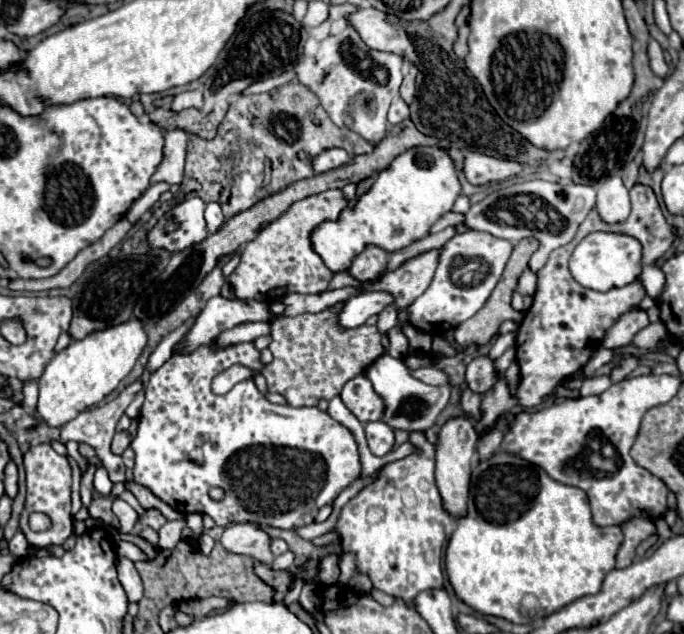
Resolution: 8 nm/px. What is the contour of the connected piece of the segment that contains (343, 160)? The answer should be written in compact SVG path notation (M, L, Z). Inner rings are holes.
M331 148L331 150L327 150L327 152L323 152L323 154L319 154L319 156L315 158L313 168L315 168L317 174L323 174L323 172L329 172L329 170L335 170L335 168L345 166L345 164L349 164L351 160L353 160L353 158L351 158L345 150L341 150L341 148Z

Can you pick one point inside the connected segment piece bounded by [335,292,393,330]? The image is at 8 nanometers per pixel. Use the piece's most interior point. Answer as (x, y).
(356, 311)

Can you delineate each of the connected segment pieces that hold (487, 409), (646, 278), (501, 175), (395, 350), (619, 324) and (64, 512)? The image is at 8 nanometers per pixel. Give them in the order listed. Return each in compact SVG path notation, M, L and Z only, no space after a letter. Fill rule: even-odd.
M503 378L497 380L495 388L491 392L487 392L483 396L483 402L481 402L481 418L479 422L475 424L475 430L479 434L485 434L487 430L493 428L493 424L497 422L497 418L505 412L509 412L513 406L517 406L517 398L513 398L507 390L507 384Z
M646 265L642 269L642 280L646 294L652 298L659 295L665 283L665 275L656 265Z
M469 152L465 156L465 176L471 184L489 184L501 182L511 176L517 176L523 170L523 164L515 160L501 160L479 152Z
M395 326L395 328L389 330L389 342L391 342L389 354L393 358L403 358L407 354L407 338L403 336L403 332L401 332L399 326Z
M635 310L635 312L625 312L607 332L603 338L603 346L605 348L623 348L629 346L633 336L643 330L645 326L649 326L649 318L645 314L645 310Z
M39 444L23 454L23 468L27 472L27 502L21 514L21 530L31 546L43 548L49 544L63 544L71 534L71 466L67 456L57 454L49 444ZM29 512L45 512L53 526L45 532L29 530Z

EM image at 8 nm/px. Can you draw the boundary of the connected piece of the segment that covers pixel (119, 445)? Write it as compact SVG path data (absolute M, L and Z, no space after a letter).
M117 432L115 440L111 442L111 452L121 454L129 444L131 444L131 434L129 432Z

